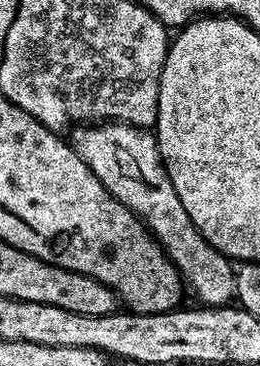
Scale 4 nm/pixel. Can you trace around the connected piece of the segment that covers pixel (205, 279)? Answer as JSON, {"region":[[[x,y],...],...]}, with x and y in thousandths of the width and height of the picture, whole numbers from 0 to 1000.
{"region":[[[385,333],[373,339],[300,339],[281,347],[277,396],[308,437],[354,459],[362,478],[415,514],[415,525],[462,557],[477,557],[492,571],[527,585],[565,626],[604,650],[650,697],[658,716],[681,730],[685,746],[700,754],[700,768],[765,814],[781,839],[865,836],[904,822],[908,765],[900,762],[908,738],[888,708],[846,691],[738,612],[738,590],[708,579],[708,557],[692,557],[692,536],[677,536],[677,514],[662,514],[662,492],[646,492],[646,470],[623,445],[608,380],[573,352],[542,344],[512,344],[488,333]]]}

